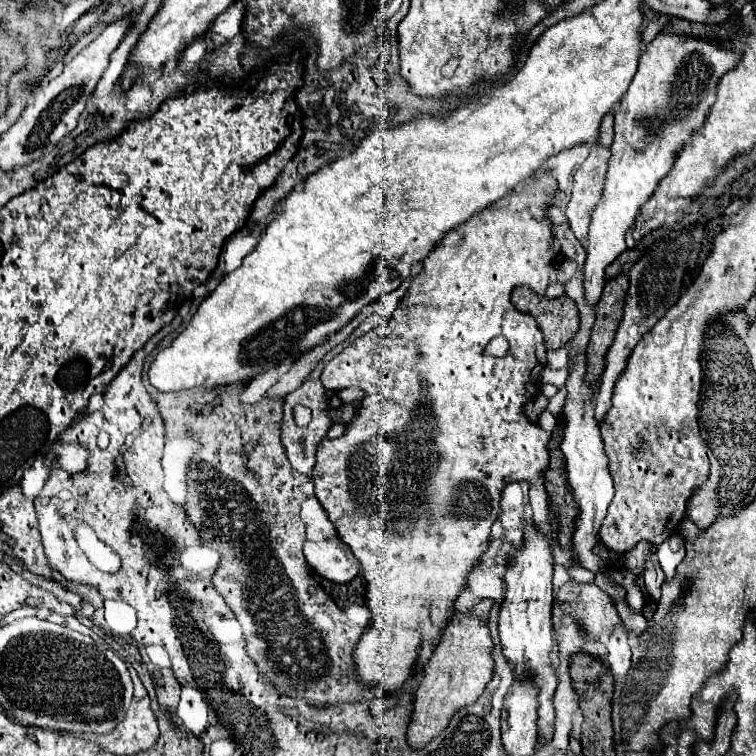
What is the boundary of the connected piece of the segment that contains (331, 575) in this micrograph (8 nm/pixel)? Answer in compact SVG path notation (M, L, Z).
M306 540L304 542L304 556L306 556L308 564L326 580L342 584L342 582L350 582L358 574L358 568L354 568L348 562L344 548L336 540L334 542Z

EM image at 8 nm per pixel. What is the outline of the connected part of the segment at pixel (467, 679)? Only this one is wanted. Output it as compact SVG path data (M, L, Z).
M456 612L450 620L446 632L442 634L440 644L434 648L430 662L424 666L424 678L416 690L416 698L412 704L412 716L408 724L408 746L414 750L424 748L436 736L444 732L450 718L462 706L474 704L484 692L486 684L492 680L492 640L486 628L486 620L478 620L468 614Z

